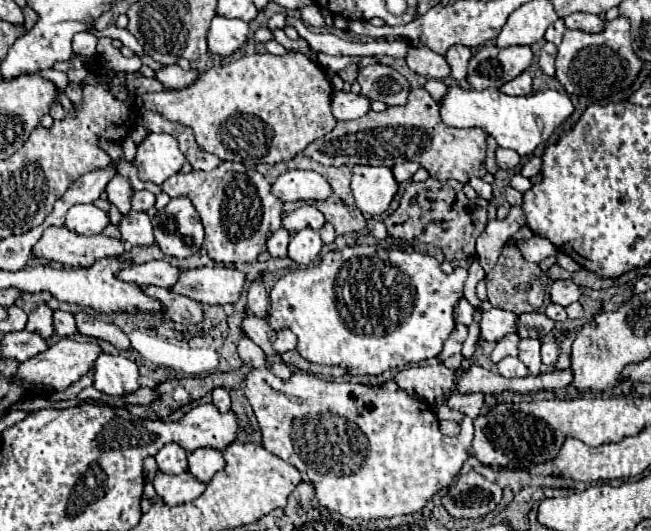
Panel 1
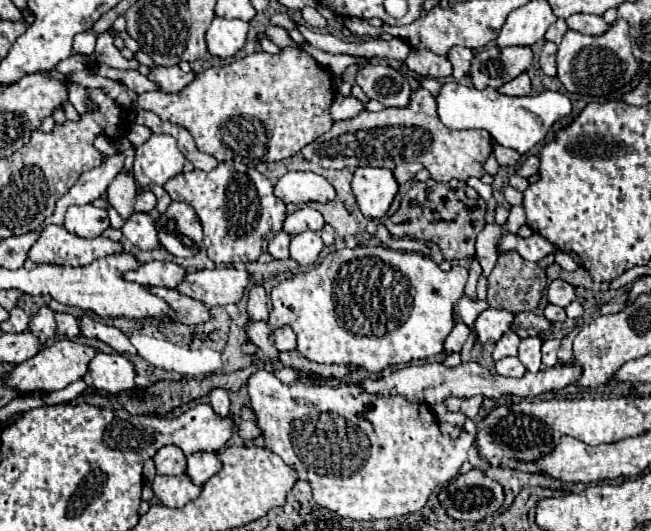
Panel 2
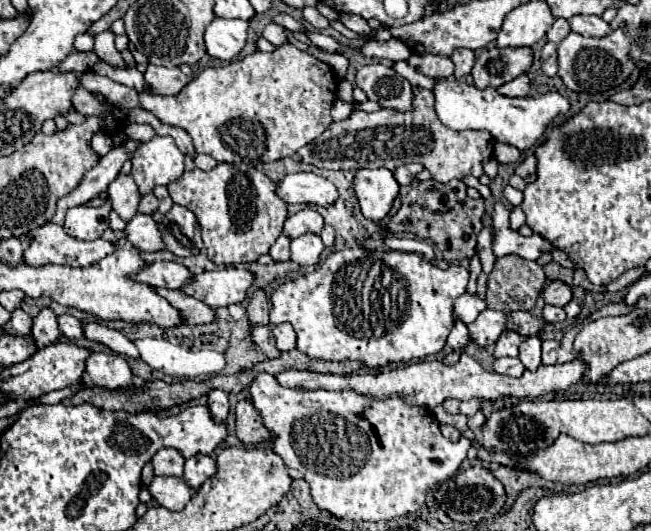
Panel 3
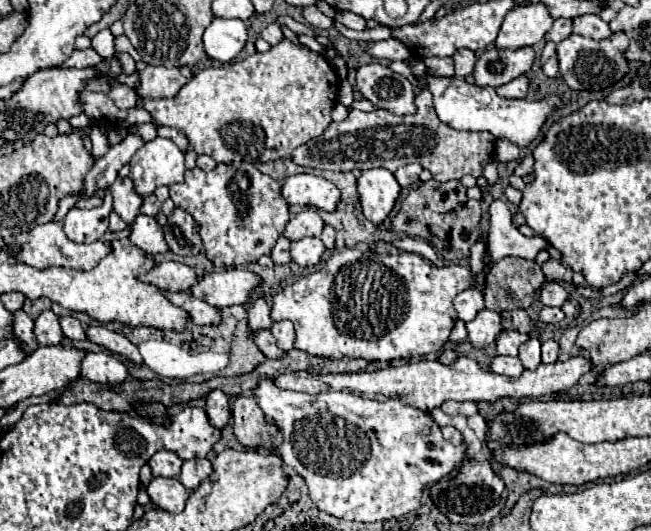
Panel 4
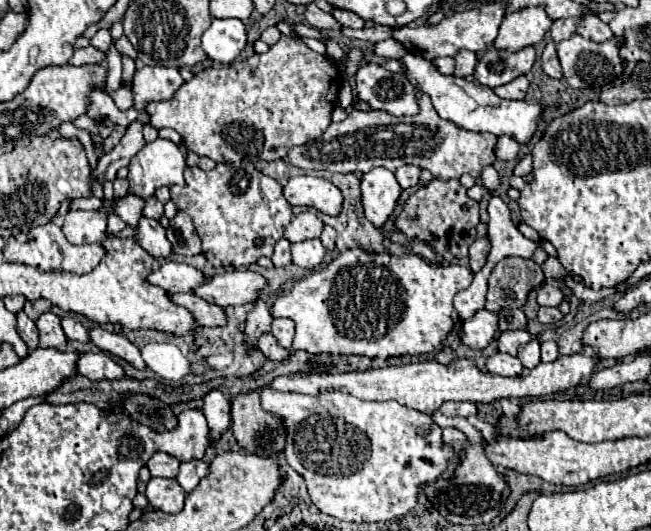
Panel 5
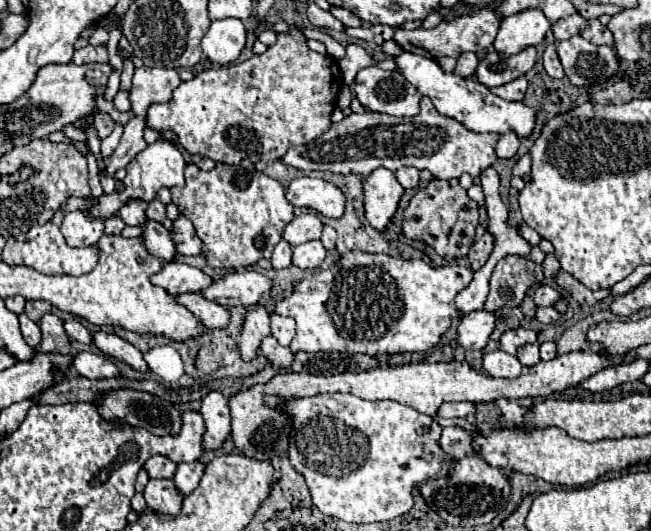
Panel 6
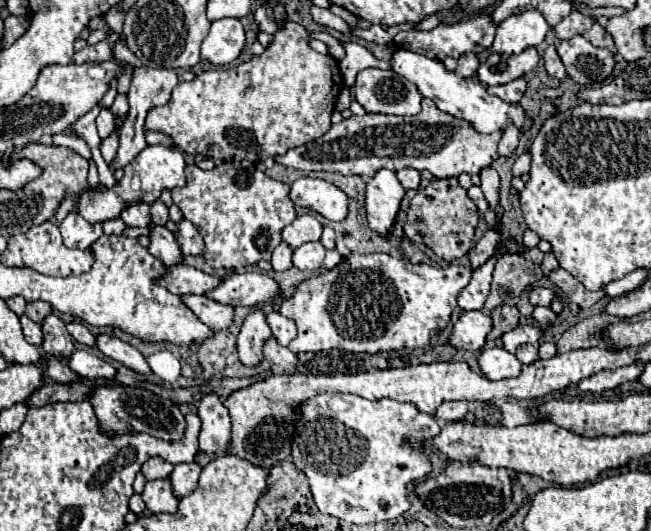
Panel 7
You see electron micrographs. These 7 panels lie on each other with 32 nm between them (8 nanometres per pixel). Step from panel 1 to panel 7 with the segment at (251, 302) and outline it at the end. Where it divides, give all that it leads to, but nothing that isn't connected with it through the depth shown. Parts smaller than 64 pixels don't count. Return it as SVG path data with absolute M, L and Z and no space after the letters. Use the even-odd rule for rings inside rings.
M256 308L250 312L242 324L242 330L238 334L238 358L246 366L256 366L262 358L262 346L272 336L272 330L268 328L266 314Z

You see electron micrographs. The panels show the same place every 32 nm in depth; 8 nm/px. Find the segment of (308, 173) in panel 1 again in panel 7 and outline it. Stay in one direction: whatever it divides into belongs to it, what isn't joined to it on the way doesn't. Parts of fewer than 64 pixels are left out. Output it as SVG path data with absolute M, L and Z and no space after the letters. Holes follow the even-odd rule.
M298 178L292 182L288 196L296 206L310 208L328 220L344 220L348 212L346 194L320 178Z

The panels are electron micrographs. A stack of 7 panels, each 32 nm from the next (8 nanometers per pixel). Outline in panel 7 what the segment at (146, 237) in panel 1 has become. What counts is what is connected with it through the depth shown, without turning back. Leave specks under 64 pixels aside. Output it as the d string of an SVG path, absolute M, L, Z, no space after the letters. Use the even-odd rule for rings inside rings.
M150 224L148 238L150 238L148 250L152 252L152 256L160 258L166 266L172 266L172 264L180 262L182 254L180 254L178 242L176 242L176 238L170 230L166 230L164 226L158 226L158 224Z

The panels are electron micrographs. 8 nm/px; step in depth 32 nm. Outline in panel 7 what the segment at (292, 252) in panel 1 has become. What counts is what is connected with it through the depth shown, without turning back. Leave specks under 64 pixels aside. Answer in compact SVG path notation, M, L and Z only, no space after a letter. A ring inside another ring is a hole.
M306 242L294 250L294 266L300 270L320 270L326 248L320 242Z

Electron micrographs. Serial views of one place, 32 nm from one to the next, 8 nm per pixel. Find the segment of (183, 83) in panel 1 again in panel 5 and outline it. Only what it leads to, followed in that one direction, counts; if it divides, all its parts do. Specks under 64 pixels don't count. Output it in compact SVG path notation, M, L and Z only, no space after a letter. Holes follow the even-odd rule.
M144 66L134 74L134 108L144 110L144 106L152 100L170 100L182 84L184 78L178 68Z

